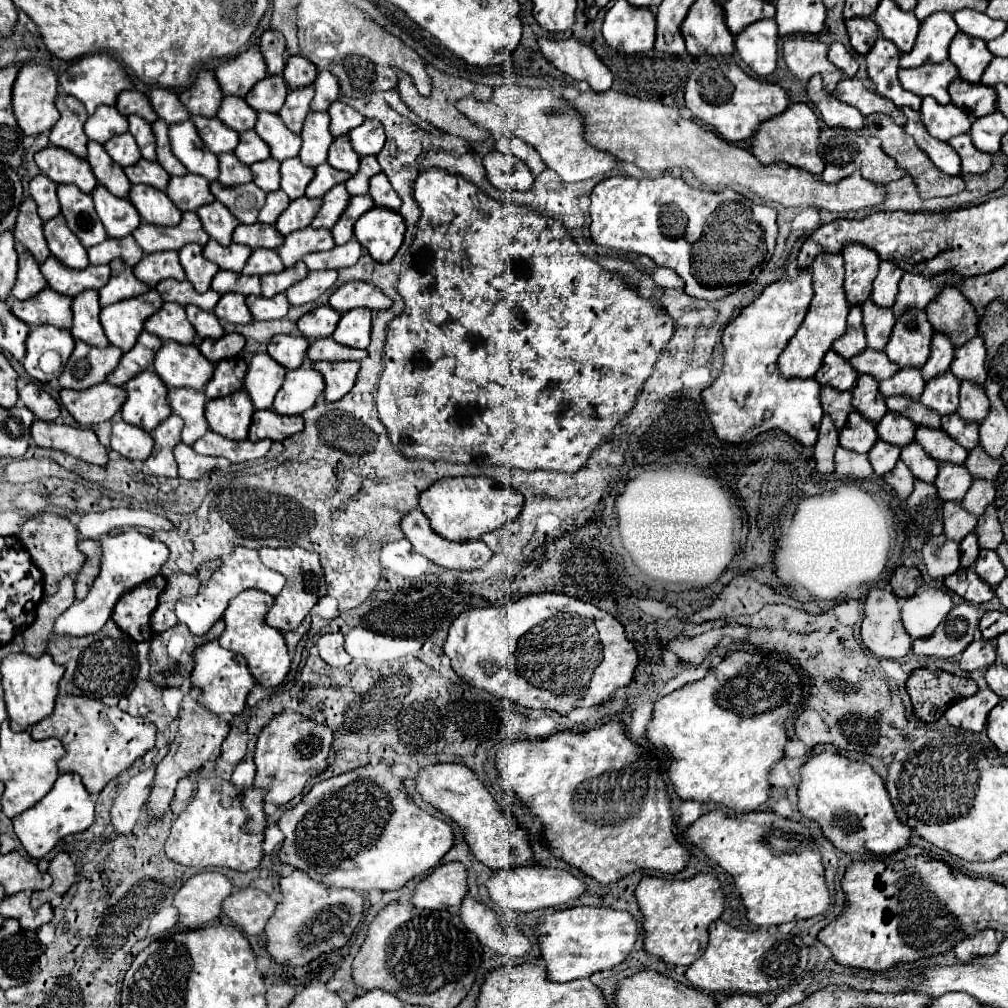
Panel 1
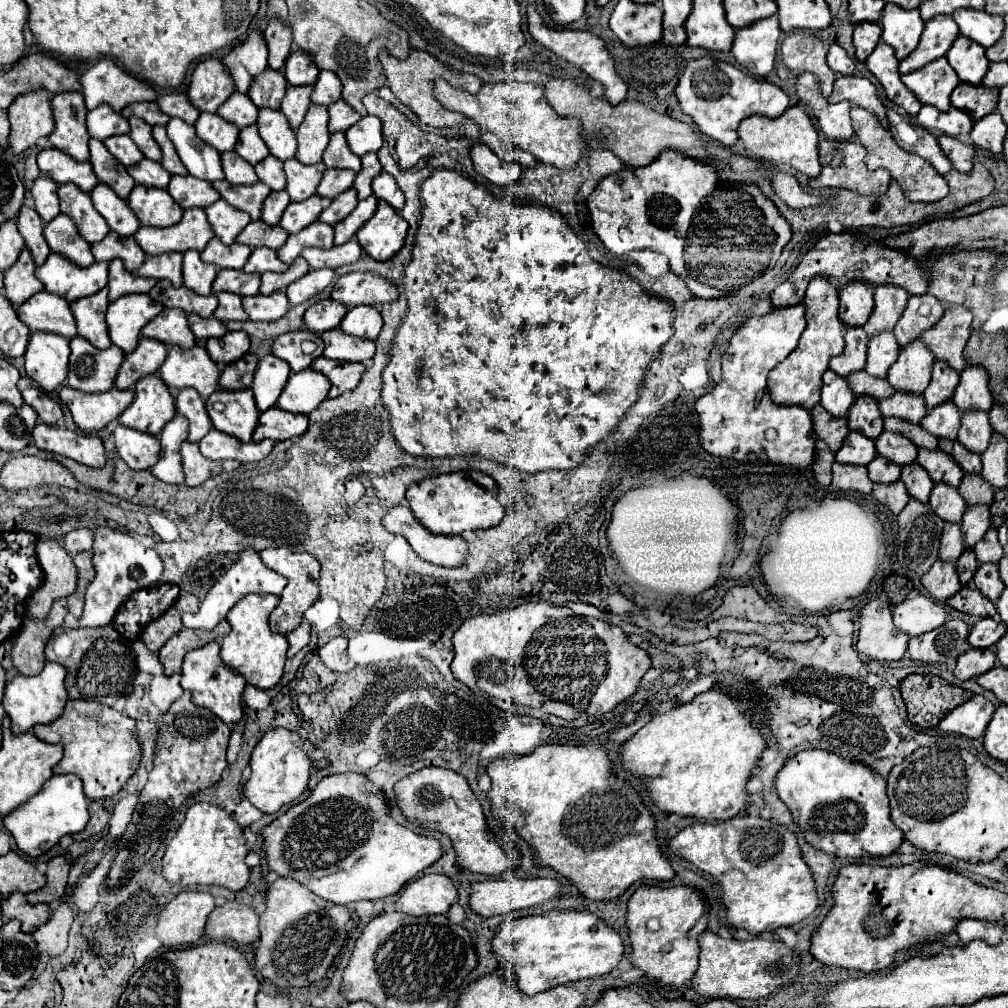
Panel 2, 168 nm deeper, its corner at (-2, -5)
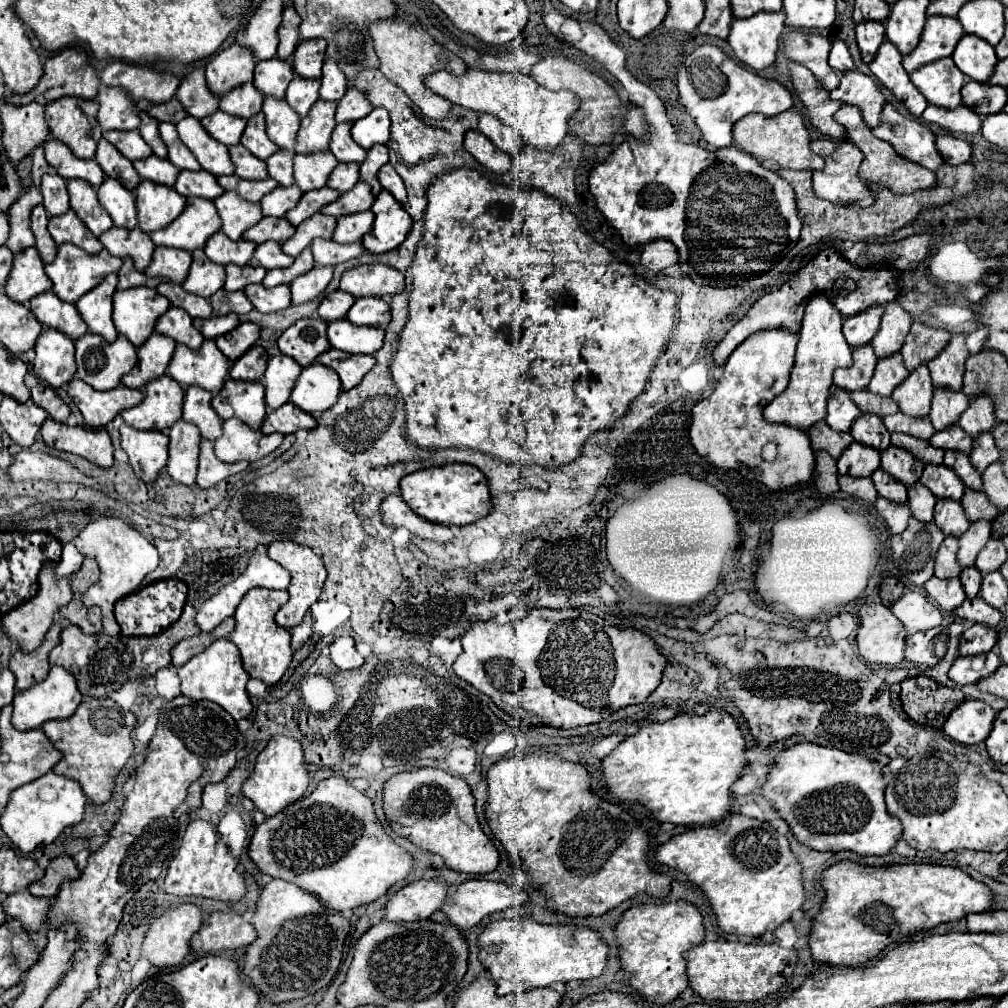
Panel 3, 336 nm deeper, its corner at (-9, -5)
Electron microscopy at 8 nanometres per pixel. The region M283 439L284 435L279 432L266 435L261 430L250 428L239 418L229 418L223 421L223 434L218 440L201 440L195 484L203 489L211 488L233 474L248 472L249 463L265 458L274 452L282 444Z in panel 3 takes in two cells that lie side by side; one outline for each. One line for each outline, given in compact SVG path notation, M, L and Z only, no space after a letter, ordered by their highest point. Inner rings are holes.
M229 418L223 421L223 434L215 441L215 454L227 463L242 460L253 463L274 452L283 439L284 435L279 432L266 435L239 418Z
M201 440L199 464L195 484L206 489L214 487L225 478L233 474L246 473L249 470L249 462L244 460L234 463L223 462L215 454L215 441Z

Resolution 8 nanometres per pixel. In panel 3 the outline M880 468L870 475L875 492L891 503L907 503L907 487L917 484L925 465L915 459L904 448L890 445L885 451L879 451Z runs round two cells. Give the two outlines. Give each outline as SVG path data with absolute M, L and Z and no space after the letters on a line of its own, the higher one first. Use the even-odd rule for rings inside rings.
M890 445L885 451L879 451L879 453L882 471L890 474L894 480L904 484L904 486L909 487L918 483L925 465L910 455L910 452L904 448Z
M877 468L869 477L874 483L875 492L885 500L891 500L891 503L907 503L907 486L894 480L890 474Z

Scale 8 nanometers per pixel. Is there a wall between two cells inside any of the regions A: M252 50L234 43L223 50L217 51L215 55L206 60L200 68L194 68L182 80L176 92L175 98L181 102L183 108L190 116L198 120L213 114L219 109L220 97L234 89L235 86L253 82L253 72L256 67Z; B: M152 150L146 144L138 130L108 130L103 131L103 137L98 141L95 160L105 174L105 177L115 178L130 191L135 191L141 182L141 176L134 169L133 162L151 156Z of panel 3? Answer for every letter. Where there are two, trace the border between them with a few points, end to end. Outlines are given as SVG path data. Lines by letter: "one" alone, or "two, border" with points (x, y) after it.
A: two, border (204, 65), (207, 87), (219, 97)
B: two, border (103, 137), (118, 150), (132, 163)

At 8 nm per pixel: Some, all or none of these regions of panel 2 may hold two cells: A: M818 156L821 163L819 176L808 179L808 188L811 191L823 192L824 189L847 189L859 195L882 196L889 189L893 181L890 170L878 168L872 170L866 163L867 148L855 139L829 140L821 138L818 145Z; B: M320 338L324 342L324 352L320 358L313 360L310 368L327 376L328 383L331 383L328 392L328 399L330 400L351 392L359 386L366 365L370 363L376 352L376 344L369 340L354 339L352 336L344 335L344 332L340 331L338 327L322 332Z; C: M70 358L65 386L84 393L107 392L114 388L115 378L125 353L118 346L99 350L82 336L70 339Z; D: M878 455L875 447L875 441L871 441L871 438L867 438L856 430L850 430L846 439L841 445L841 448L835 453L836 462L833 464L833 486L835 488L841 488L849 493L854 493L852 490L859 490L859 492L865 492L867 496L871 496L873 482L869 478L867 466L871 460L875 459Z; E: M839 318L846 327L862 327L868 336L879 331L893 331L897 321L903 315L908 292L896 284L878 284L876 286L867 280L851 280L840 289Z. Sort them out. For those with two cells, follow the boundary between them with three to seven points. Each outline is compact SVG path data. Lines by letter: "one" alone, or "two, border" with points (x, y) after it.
A: one
B: two, border (322, 354), (324, 357), (338, 359), (341, 362), (361, 362), (366, 364)
C: one
D: two, border (836, 462), (851, 463), (866, 466)
E: two, border (875, 286), (873, 288), (873, 307), (862, 327)

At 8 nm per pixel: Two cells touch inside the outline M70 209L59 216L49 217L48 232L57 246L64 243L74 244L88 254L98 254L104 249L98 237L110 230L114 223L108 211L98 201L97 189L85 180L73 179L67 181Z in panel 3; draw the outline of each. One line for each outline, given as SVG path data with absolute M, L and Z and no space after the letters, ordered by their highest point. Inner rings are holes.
M73 179L67 181L70 209L96 237L110 230L114 223L108 211L98 201L97 189L85 180Z
M68 209L59 216L49 217L47 227L57 246L64 243L74 244L88 254L98 254L104 249L98 237L92 234L74 210Z

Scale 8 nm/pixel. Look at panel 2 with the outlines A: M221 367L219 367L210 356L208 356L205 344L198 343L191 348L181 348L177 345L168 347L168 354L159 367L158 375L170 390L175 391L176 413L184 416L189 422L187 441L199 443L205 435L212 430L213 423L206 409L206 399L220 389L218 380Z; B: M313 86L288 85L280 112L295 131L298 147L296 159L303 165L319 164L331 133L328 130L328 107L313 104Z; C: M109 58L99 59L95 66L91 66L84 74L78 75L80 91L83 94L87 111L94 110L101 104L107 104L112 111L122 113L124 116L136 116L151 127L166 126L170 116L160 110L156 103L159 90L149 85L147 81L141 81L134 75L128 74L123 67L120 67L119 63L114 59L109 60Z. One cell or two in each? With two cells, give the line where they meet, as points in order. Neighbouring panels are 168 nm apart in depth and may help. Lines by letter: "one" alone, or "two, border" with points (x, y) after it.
A: two, border (175, 392), (180, 388), (190, 386), (205, 399)
B: two, border (312, 103), (304, 117), (295, 131)
C: two, border (155, 101), (134, 101), (129, 103), (122, 112)

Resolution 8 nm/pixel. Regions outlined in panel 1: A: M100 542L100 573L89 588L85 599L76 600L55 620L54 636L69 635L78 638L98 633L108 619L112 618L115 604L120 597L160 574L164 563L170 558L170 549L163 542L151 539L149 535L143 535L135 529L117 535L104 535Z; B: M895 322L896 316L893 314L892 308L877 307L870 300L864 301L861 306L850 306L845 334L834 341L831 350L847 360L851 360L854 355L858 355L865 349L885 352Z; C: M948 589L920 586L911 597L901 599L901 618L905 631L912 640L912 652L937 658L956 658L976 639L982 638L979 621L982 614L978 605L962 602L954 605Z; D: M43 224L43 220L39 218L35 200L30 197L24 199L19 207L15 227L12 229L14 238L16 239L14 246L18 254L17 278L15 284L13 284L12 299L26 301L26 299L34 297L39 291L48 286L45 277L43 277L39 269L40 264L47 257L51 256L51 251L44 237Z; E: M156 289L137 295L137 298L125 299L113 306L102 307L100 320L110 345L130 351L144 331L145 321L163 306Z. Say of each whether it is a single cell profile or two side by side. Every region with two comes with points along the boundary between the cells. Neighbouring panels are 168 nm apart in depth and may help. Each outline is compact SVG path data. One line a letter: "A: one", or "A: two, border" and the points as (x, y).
A: one
B: two, border (860, 306), (861, 321), (868, 348)
C: two, border (954, 605), (931, 634), (912, 640)
D: two, border (16, 240), (32, 254), (39, 264)
E: one

